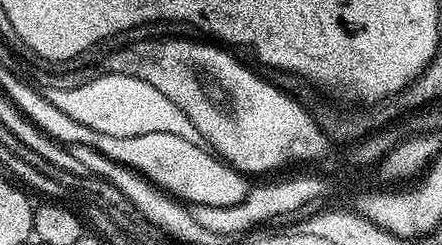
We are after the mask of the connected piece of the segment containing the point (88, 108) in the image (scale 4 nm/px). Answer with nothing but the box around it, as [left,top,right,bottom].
[42,74,183,138]

